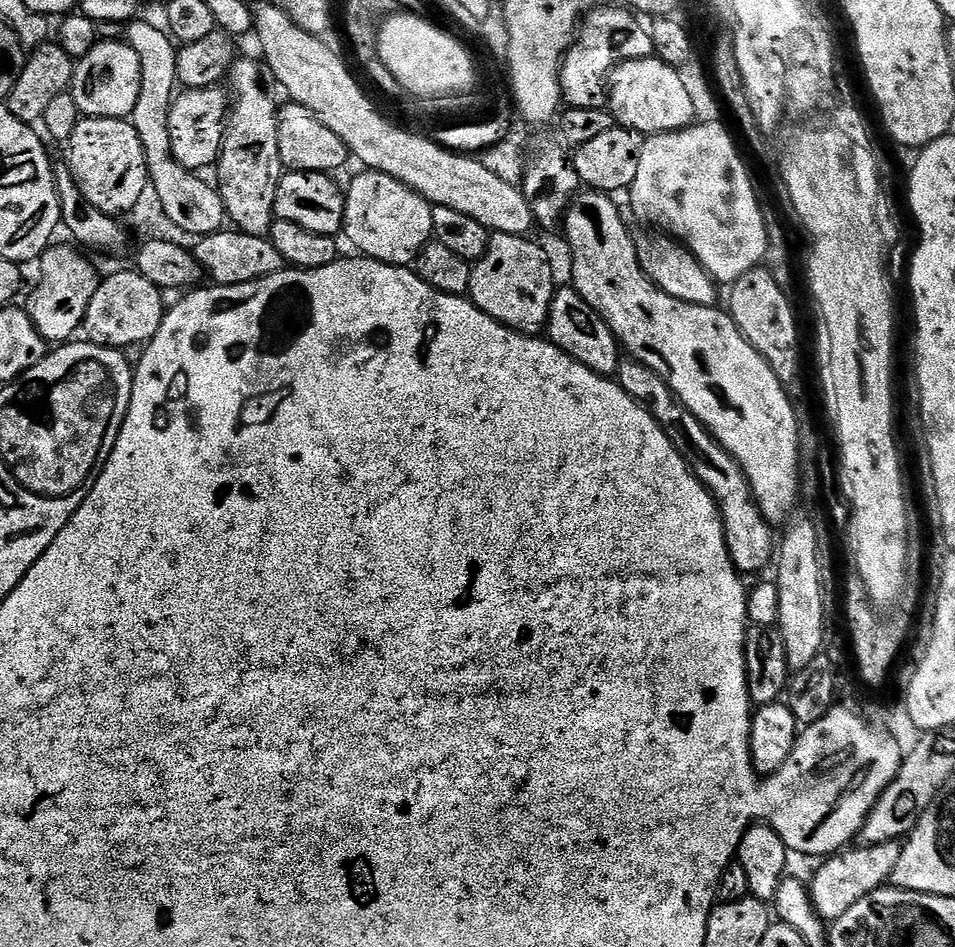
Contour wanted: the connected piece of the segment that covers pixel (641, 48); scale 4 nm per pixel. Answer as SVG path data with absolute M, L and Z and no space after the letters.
M597 6L581 20L576 38L572 42L572 48L567 56L565 56L563 66L560 67L560 91L563 99L567 101L571 107L605 107L612 70L627 60L644 60L647 56L653 55L652 33L645 25L643 28L639 22L641 23L641 21L624 6L621 6L621 8L603 8L603 6Z

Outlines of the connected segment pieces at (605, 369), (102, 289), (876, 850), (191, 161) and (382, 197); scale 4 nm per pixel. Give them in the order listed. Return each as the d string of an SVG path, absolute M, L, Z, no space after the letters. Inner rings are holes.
M557 287L553 291L546 325L547 339L599 376L615 377L616 367L622 359L622 349L616 341L616 335L610 330L610 326L606 326L598 310L594 310L594 306L590 306L590 302L586 302L586 298L582 298L575 287L567 287Z
M135 270L116 272L106 278L104 276L90 298L90 306L84 315L83 331L92 343L106 344L110 348L122 349L135 341L147 344L155 338L156 331L164 321L164 296L165 293L154 286L154 282Z
M899 840L882 842L881 844L865 844L853 847L853 852L833 854L823 861L824 864L812 876L810 891L814 910L825 922L842 918L854 902L862 902L874 890L885 887L894 874L894 866L898 866L898 858L902 844ZM856 848L856 849L855 849ZM848 852L848 853L847 853ZM845 855L845 856L844 856Z
M189 88L172 101L170 110L170 146L172 158L193 170L211 169L224 141L224 126L230 115L230 96L216 88Z
M360 170L352 185L346 188L342 232L360 251L357 253L367 259L408 266L413 263L417 250L433 239L432 209L429 201L390 174Z

